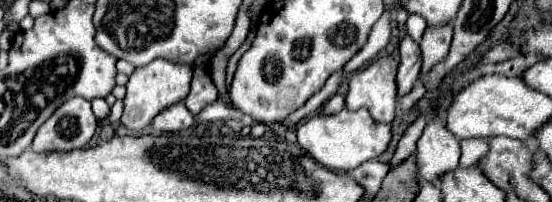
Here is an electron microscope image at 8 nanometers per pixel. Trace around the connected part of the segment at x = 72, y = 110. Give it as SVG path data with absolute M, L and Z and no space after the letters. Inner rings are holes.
M72 97L52 113L52 117L38 129L32 149L44 151L74 151L88 145L96 131L96 117L90 101Z

